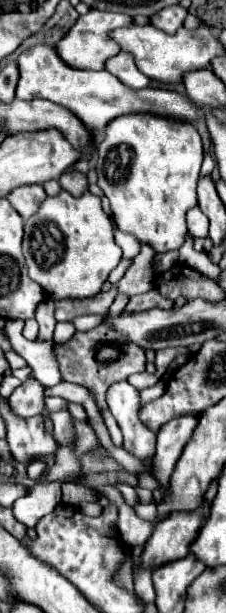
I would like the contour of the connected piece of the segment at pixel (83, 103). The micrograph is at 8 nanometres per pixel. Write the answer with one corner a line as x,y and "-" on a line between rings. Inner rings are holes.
40,43
18,57
18,87
16,87
16,97
22,101
32,101
32,99
48,99
54,101
66,109
70,109
82,123
88,127
96,129
98,133
104,131
104,127
126,113
154,113
154,115
166,115
182,121
196,123
198,119
204,121
204,113
192,105
190,99
184,99
182,95
166,89
130,89
124,83
120,83
114,75
108,71
84,71
84,69
74,69
66,65
58,51
52,45

